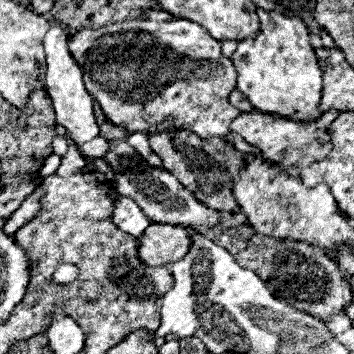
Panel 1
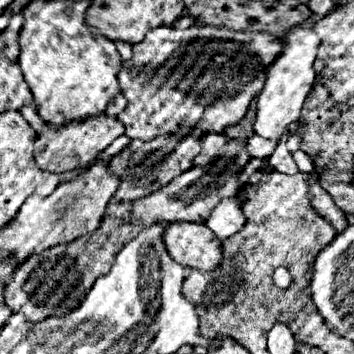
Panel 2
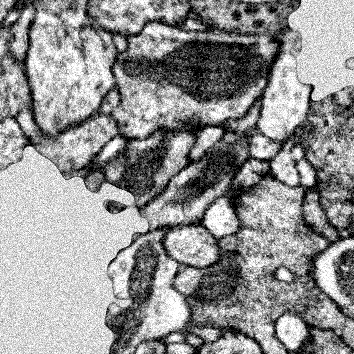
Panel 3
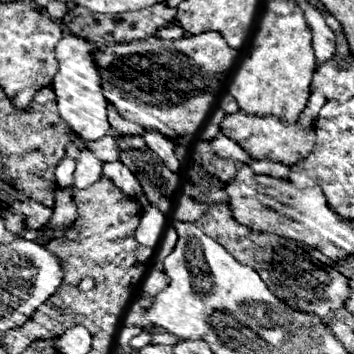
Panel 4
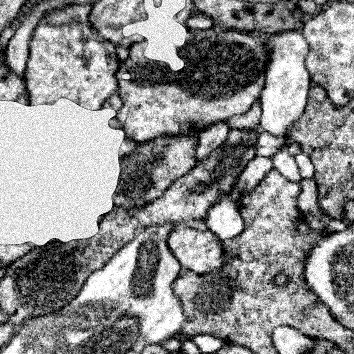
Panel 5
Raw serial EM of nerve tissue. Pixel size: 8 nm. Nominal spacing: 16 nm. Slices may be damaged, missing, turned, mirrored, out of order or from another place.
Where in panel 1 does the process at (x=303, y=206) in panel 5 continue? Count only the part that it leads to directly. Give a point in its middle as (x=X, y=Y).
(x=29, y=207)

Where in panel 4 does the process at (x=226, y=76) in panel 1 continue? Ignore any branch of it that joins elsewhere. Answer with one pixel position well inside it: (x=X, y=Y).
(x=193, y=91)

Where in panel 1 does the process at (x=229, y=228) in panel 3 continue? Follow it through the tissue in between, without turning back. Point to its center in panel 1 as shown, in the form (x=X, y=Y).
(x=127, y=218)

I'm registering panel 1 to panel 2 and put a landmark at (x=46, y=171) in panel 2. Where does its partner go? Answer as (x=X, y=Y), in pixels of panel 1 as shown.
(x=314, y=162)

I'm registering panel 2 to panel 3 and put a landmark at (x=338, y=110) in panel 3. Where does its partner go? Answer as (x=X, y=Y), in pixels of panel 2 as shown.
(x=333, y=106)

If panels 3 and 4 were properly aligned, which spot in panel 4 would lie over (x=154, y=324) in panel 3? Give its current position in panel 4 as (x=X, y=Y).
(x=187, y=324)

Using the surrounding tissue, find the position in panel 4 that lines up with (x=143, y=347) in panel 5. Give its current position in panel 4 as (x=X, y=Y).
(x=208, y=344)

